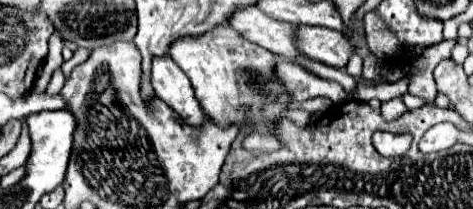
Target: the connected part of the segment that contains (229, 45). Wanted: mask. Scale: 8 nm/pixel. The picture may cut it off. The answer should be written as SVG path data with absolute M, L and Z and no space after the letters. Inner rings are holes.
M216 26L214 30L200 36L184 36L174 40L168 48L168 54L190 78L196 98L210 118L214 118L220 126L244 122L254 122L258 126L258 130L254 130L244 140L244 146L248 150L272 152L280 146L274 138L270 138L270 122L282 116L286 104L292 98L274 78L272 68L276 60L268 50L254 42L248 42L230 26Z

